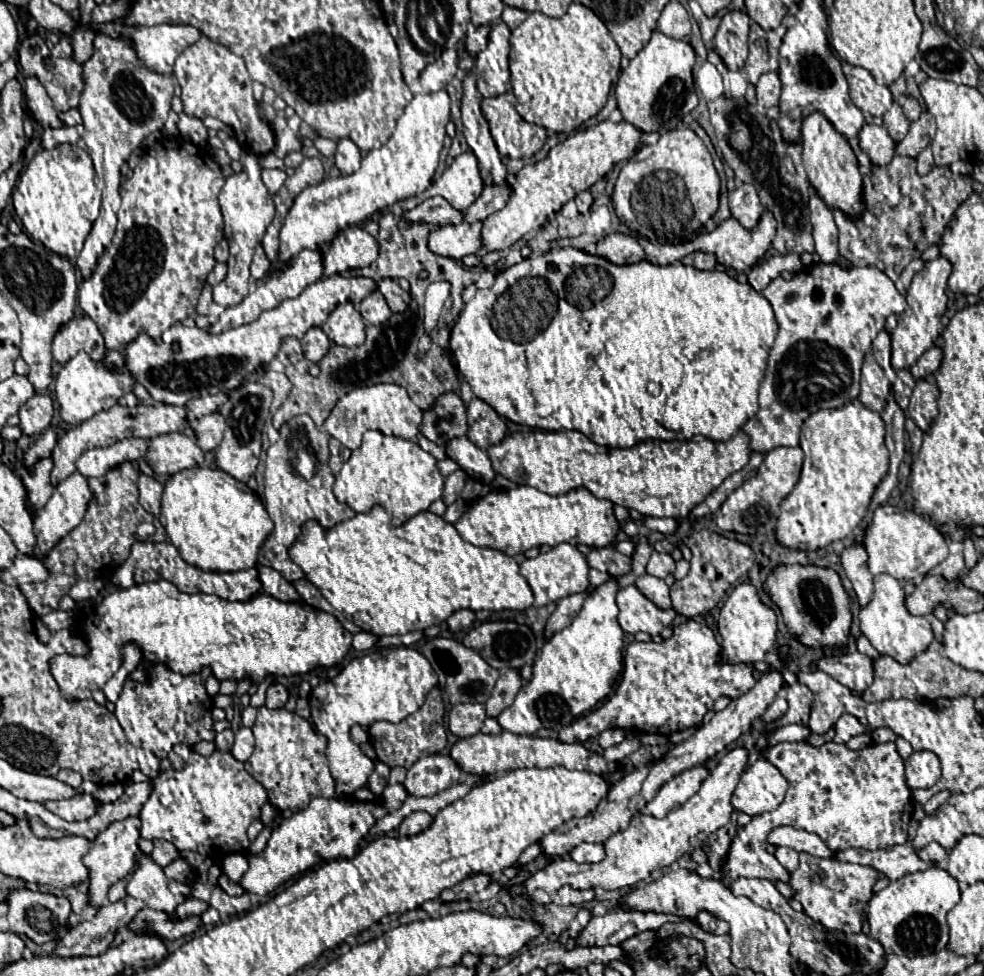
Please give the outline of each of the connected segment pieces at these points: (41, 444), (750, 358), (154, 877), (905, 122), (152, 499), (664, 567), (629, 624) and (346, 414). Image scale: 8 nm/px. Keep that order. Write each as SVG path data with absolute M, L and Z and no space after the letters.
M58 427L49 429L47 433L43 433L43 435L37 439L37 443L35 443L27 453L24 453L23 465L33 465L33 463L35 463L35 461L39 461L41 457L49 457L49 455L52 455L58 441L57 434L62 434L62 430Z
M581 251L581 263L577 257L573 257L573 269L575 271L563 279L557 265L551 265L543 255L531 255L521 263L501 271L495 277L495 285L491 289L477 291L477 295L465 305L457 323L453 325L447 351L451 357L455 357L457 371L471 385L473 395L491 405L497 415L513 423L543 431L575 429L585 433L597 445L629 449L641 441L685 441L695 435L705 435L713 441L727 441L749 417L757 413L757 389L763 379L773 339L777 335L777 321L773 317L769 301L751 285L743 285L723 271L699 271L695 267L683 265L681 261L665 267L653 265L649 261L619 267L611 261L605 261L603 257L595 257L585 251Z
M139 853L137 859L141 861L139 869L133 871L131 881L127 883L127 893L131 897L145 901L145 905L151 909L161 909L167 913L173 913L183 899L191 897L191 887L173 879L165 879L163 869L153 863L149 855Z
M893 103L893 105L887 109L887 113L883 115L883 123L885 123L885 129L887 129L889 137L891 137L893 141L901 141L901 139L905 137L905 133L909 131L909 123L911 123L911 121L905 117L901 105L899 105L899 103Z
M145 475L139 477L139 503L147 513L153 513L153 517L159 517L161 513L161 493L163 487Z
M651 553L651 559L647 563L647 573L659 579L665 579L667 575L671 575L675 571L675 561L671 559L669 553Z
M635 585L623 587L617 595L619 605L619 625L625 633L649 633L651 637L659 635L665 627L673 623L677 611L661 609L653 605Z
M377 383L377 385L365 385L349 391L343 395L337 405L333 407L331 415L327 417L323 429L341 441L347 449L357 449L361 445L361 435L369 429L377 429L381 433L391 433L401 439L415 441L417 435L421 433L421 421L423 421L423 411L411 401L407 391L399 385L387 385L387 383Z

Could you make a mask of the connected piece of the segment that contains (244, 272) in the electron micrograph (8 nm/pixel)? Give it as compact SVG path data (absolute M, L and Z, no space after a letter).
M243 153L239 161L243 165L243 171L227 177L219 195L221 211L225 217L225 239L229 241L229 251L231 251L227 261L229 265L227 277L225 281L213 287L213 301L223 307L237 305L237 301L241 301L245 293L249 293L249 265L251 265L257 243L263 239L265 229L275 215L273 197L261 181L261 167L257 163L257 157L251 153Z

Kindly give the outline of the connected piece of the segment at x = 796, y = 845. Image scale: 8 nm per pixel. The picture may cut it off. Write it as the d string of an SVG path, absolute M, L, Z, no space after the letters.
M777 827L769 833L767 841L775 847L785 845L799 853L803 851L803 853L809 853L815 857L833 857L833 851L827 849L827 845L821 841L821 837L817 837L815 833L795 829L795 827Z

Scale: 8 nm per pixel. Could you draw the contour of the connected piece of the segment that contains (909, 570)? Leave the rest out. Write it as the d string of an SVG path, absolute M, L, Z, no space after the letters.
M881 505L875 509L863 545L869 553L869 571L873 575L889 573L899 581L921 581L933 567L949 557L949 543L937 527L933 527L915 511L891 505Z

